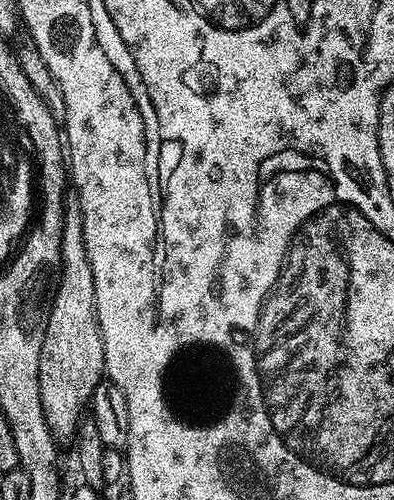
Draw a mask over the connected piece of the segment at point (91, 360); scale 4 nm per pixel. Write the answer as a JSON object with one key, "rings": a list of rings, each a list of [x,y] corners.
{"rings":[[[70,194],[66,198],[66,213],[64,214],[64,230],[62,231],[62,276],[58,279],[58,288],[54,291],[54,301],[50,303],[50,317],[46,323],[46,333],[44,334],[44,346],[40,346],[40,370],[38,377],[40,378],[40,402],[44,410],[44,418],[50,427],[50,433],[55,441],[69,441],[74,435],[74,431],[78,428],[79,420],[83,419],[84,409],[87,407],[90,395],[96,390],[96,386],[104,378],[106,371],[106,363],[104,362],[104,346],[102,345],[102,331],[98,328],[98,315],[96,314],[96,286],[92,282],[92,266],[88,262],[88,250],[84,246],[84,222],[82,221],[82,211],[78,205],[77,195]]]}

